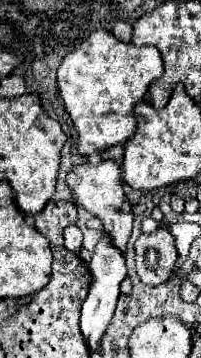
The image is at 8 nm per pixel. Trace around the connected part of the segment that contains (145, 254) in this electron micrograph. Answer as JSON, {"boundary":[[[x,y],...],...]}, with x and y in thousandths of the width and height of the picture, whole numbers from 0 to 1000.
{"boundary":[[[791,637],[771,654],[701,654],[682,665],[672,737],[711,793],[791,799],[831,788],[871,726],[881,726],[871,665],[831,637]]]}

